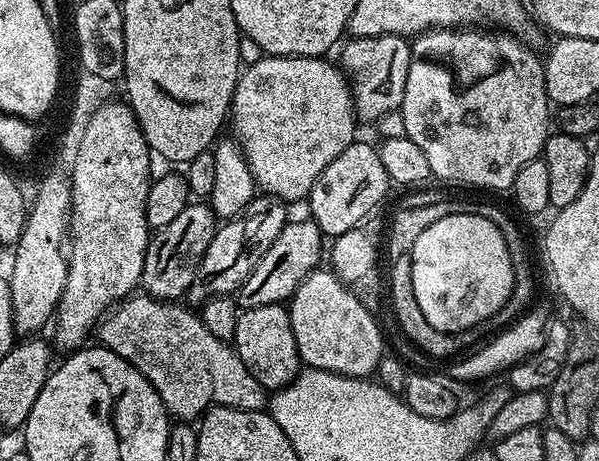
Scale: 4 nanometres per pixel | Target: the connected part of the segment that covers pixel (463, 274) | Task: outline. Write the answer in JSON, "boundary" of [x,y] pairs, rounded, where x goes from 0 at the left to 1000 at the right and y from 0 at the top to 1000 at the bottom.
{"boundary":[[[743,464],[728,486],[708,495],[694,512],[691,536],[681,544],[686,560],[688,618],[694,659],[708,677],[708,694],[735,720],[768,720],[815,694],[851,651],[858,631],[858,566],[845,536],[841,512],[806,464]]]}

